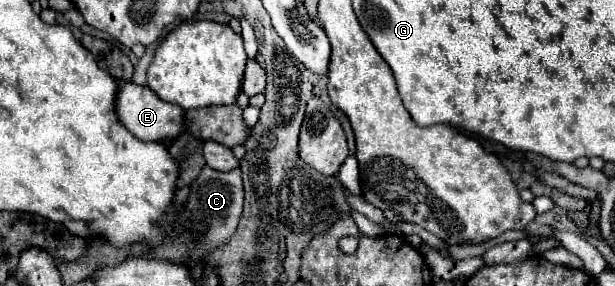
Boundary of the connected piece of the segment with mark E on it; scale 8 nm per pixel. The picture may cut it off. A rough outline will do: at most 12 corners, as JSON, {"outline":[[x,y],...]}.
{"outline":[[122,82],[116,112],[140,140],[172,142],[184,110]]}

